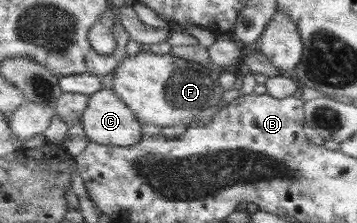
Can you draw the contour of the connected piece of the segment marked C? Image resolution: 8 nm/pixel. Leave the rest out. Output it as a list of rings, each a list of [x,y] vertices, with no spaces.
[[[111,89],[91,95],[82,122],[86,136],[93,143],[130,147],[145,138],[141,133],[145,124],[122,97]]]

